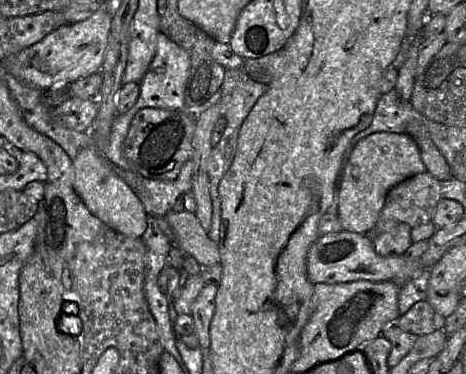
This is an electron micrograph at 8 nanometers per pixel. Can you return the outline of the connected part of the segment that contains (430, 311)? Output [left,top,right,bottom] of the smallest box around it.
[394,300,445,336]

